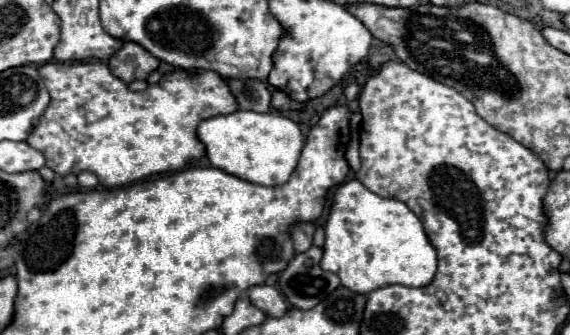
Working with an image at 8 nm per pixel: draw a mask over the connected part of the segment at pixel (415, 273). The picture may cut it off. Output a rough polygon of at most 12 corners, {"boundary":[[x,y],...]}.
{"boundary":[[349,179],[321,267],[367,295],[427,285],[437,255],[403,201]]}

